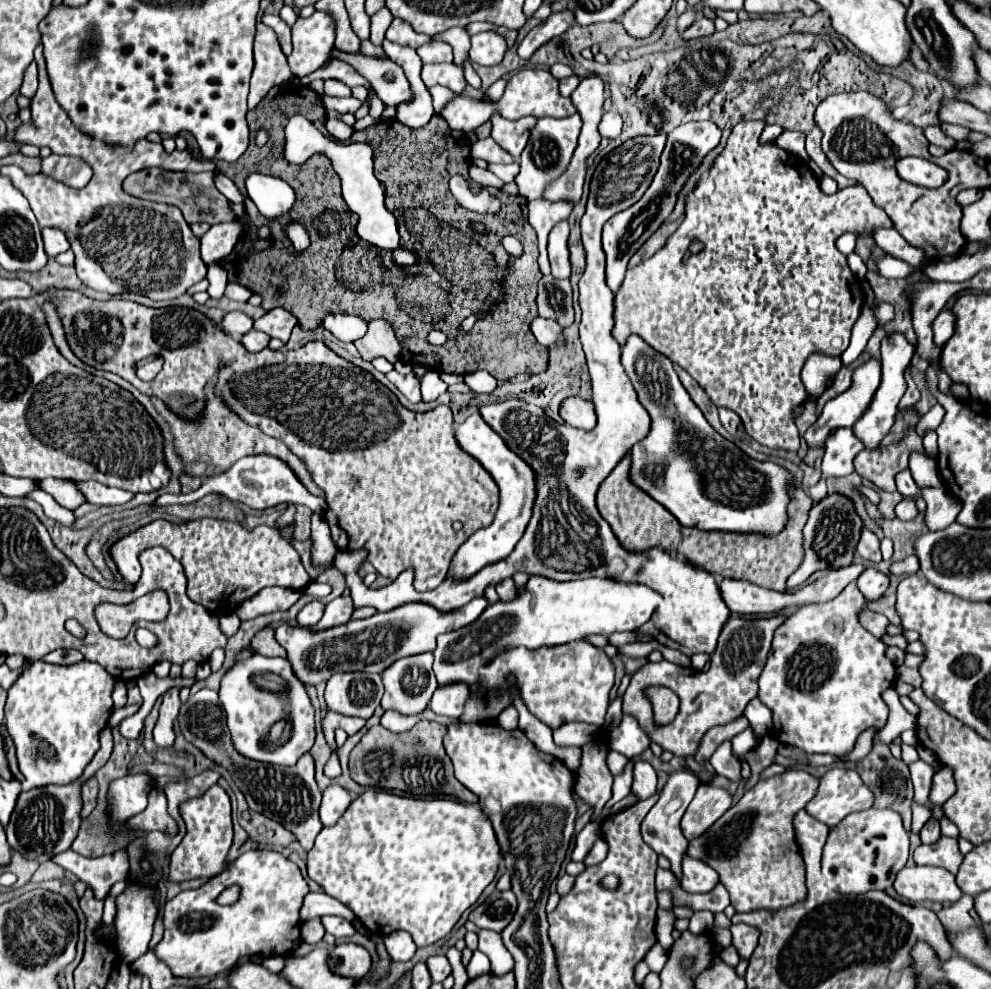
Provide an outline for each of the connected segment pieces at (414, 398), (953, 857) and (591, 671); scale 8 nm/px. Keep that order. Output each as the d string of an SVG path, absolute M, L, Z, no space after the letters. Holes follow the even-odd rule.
M397 371L387 373L387 379L411 401L411 403L419 403L421 401L421 383L417 379L417 375L411 371L407 375L401 375Z
M941 837L937 843L933 845L919 845L913 853L913 859L917 865L935 865L935 867L943 867L947 871L951 871L953 875L957 875L959 865L963 861L963 855L959 851L959 843L957 839L951 837Z
M573 641L567 645L559 645L555 649L549 647L541 647L541 649L525 649L525 647L515 647L509 651L499 653L493 661L489 661L487 665L481 667L481 689L485 691L497 691L493 697L487 699L487 695L473 695L473 687L471 687L471 695L465 703L465 711L459 717L461 723L477 723L477 721L487 721L487 719L497 719L499 713L503 709L507 709L513 703L513 687L519 691L519 697L523 699L523 703L527 705L529 713L535 715L539 721L543 721L547 727L557 729L563 723L569 721L583 721L583 723L591 723L601 727L605 721L605 713L609 707L609 691L615 683L615 667L611 663L611 659L605 655L603 649L591 645L589 641ZM507 677L515 677L515 683L509 683Z

